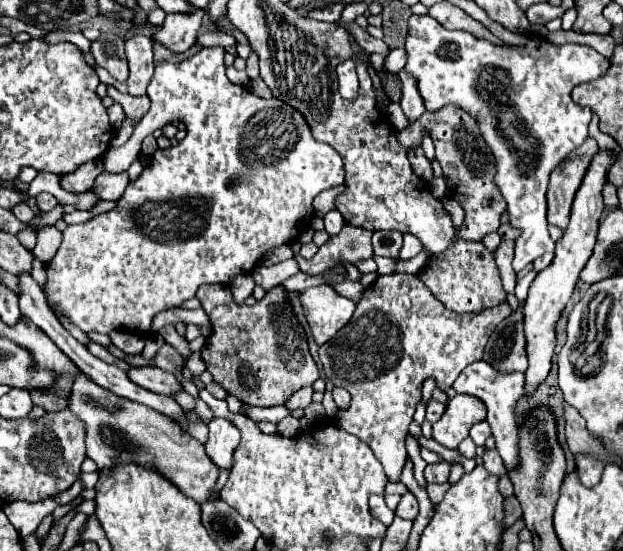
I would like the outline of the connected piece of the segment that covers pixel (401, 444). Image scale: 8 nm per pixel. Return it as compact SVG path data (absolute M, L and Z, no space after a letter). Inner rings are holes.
M413 274L379 276L375 284L365 288L363 300L357 304L349 324L345 324L345 328L341 328L329 342L319 348L319 358L327 380L333 386L349 390L351 394L349 408L339 410L333 420L339 428L363 440L373 450L375 458L383 464L387 478L391 482L397 482L407 460L405 438L409 422L415 414L415 406L421 400L423 380L433 376L441 390L451 388L465 366L481 360L489 334L493 334L495 326L509 314L511 308L507 302L489 308L489 312L479 312L477 316L457 314L447 310L437 298L433 298L433 294Z

